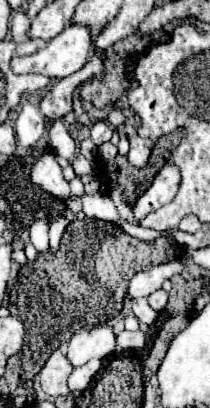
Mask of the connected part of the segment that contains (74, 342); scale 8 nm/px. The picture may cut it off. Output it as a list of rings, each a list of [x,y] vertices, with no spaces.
[[[95,325],[79,331],[67,343],[67,359],[73,367],[89,359],[103,359],[115,351],[115,333],[109,325]]]

